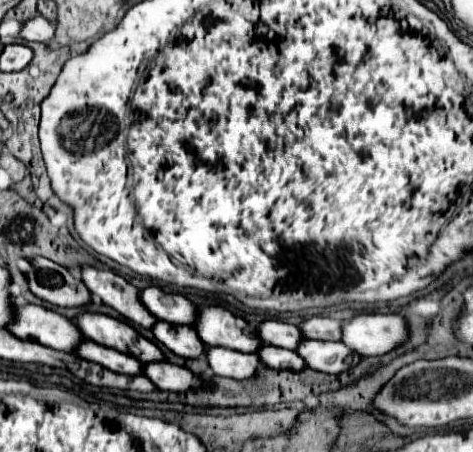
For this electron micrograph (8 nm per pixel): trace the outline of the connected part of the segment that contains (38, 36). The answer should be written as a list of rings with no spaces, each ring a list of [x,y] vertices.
[[[33,17],[25,21],[19,29],[19,37],[25,41],[49,41],[53,37],[53,23],[49,23],[45,17]]]

